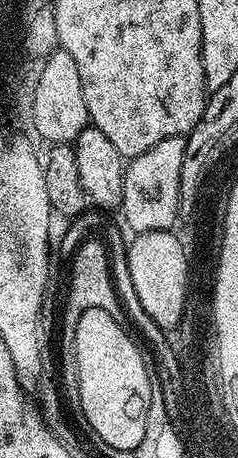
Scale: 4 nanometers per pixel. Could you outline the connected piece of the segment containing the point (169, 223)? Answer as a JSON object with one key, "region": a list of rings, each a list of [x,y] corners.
{"region":[[[186,137],[164,138],[164,142],[156,142],[144,154],[133,157],[125,165],[122,173],[122,206],[120,215],[126,219],[126,224],[131,228],[131,233],[140,232],[165,232],[173,229],[174,219],[180,216],[178,207],[178,195],[180,194],[180,166],[184,162],[184,150],[186,149]]]}

